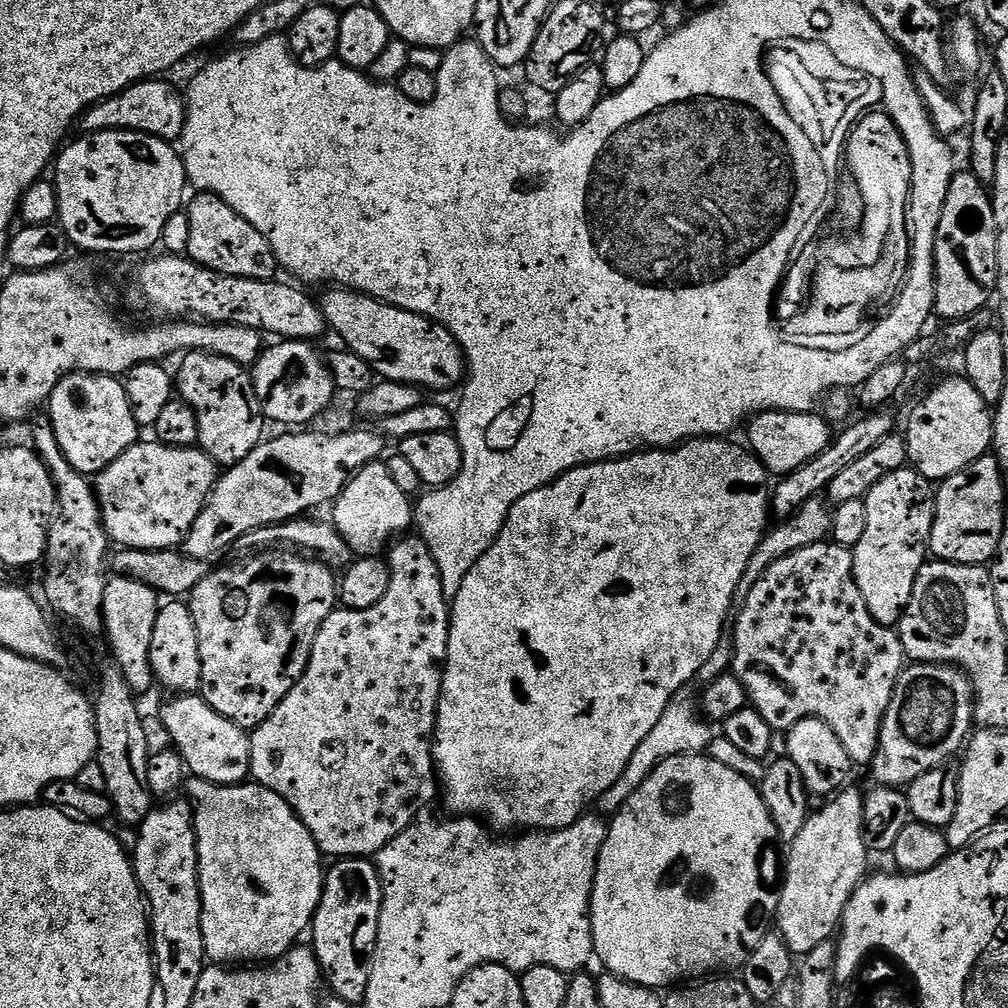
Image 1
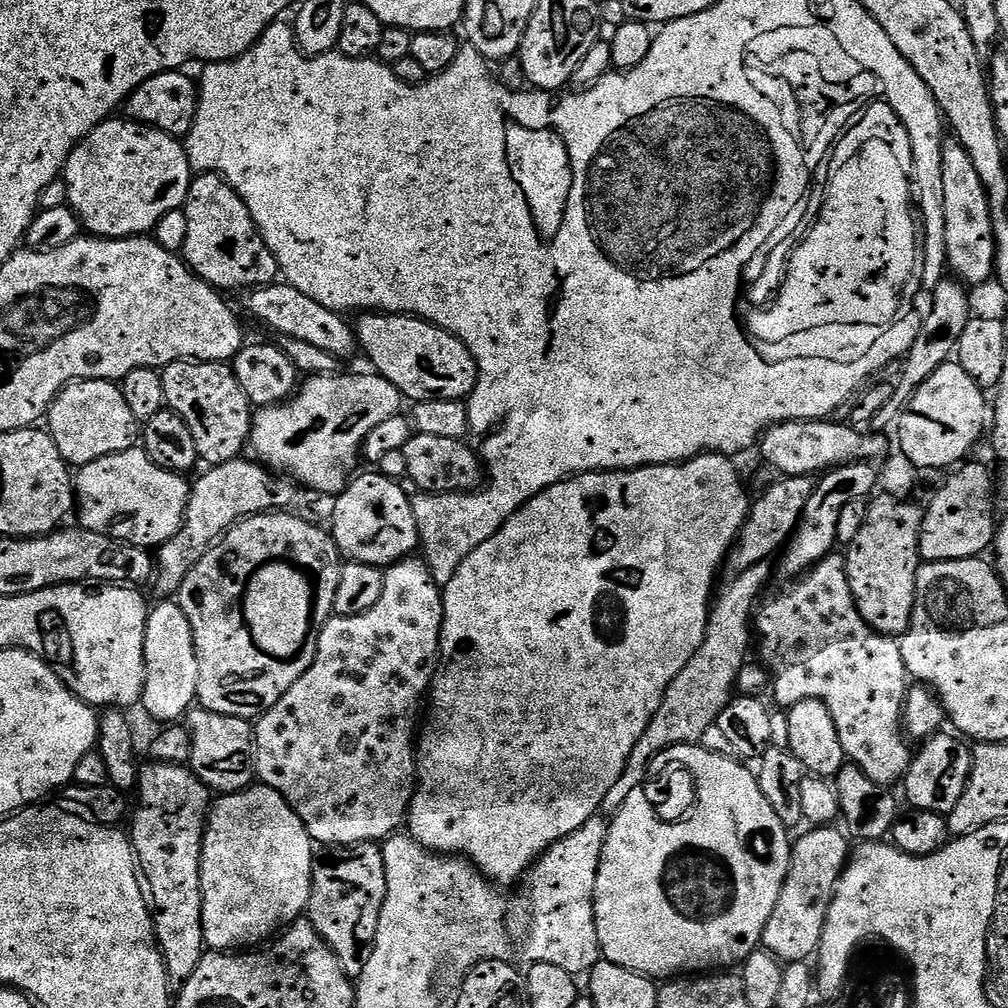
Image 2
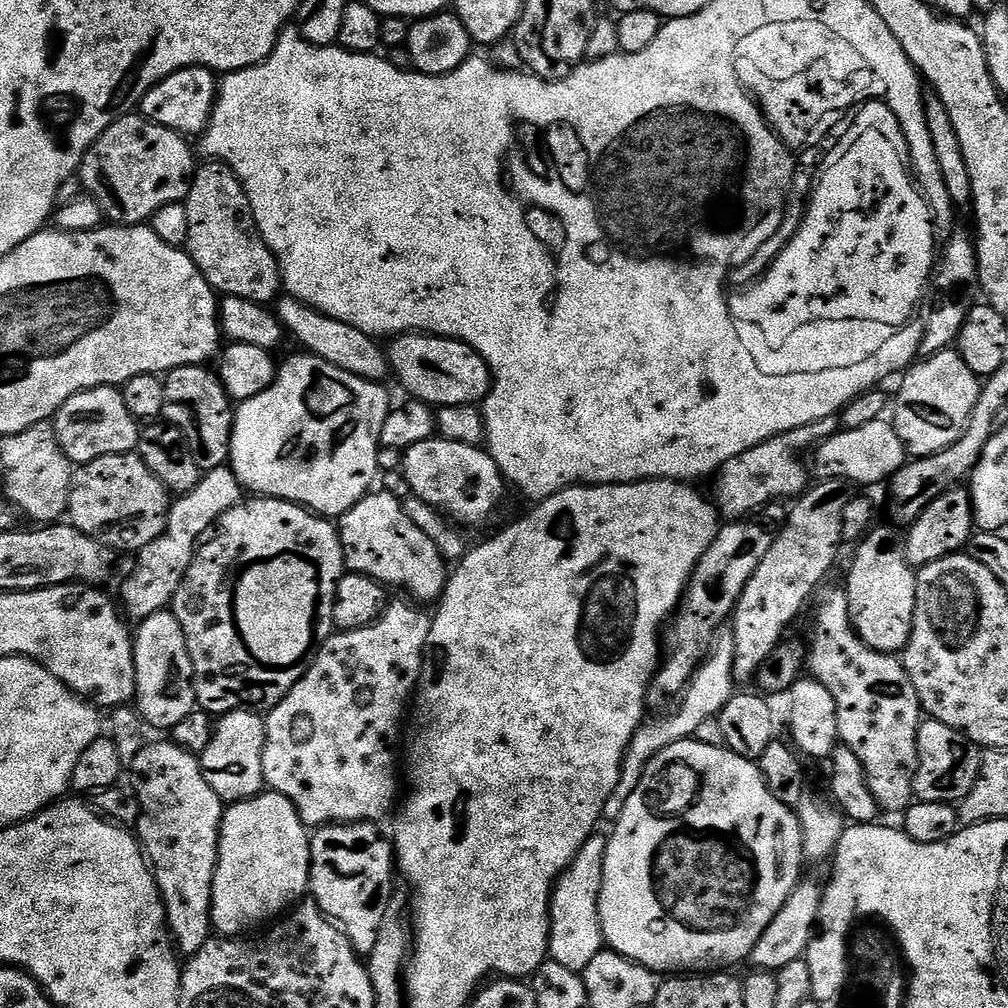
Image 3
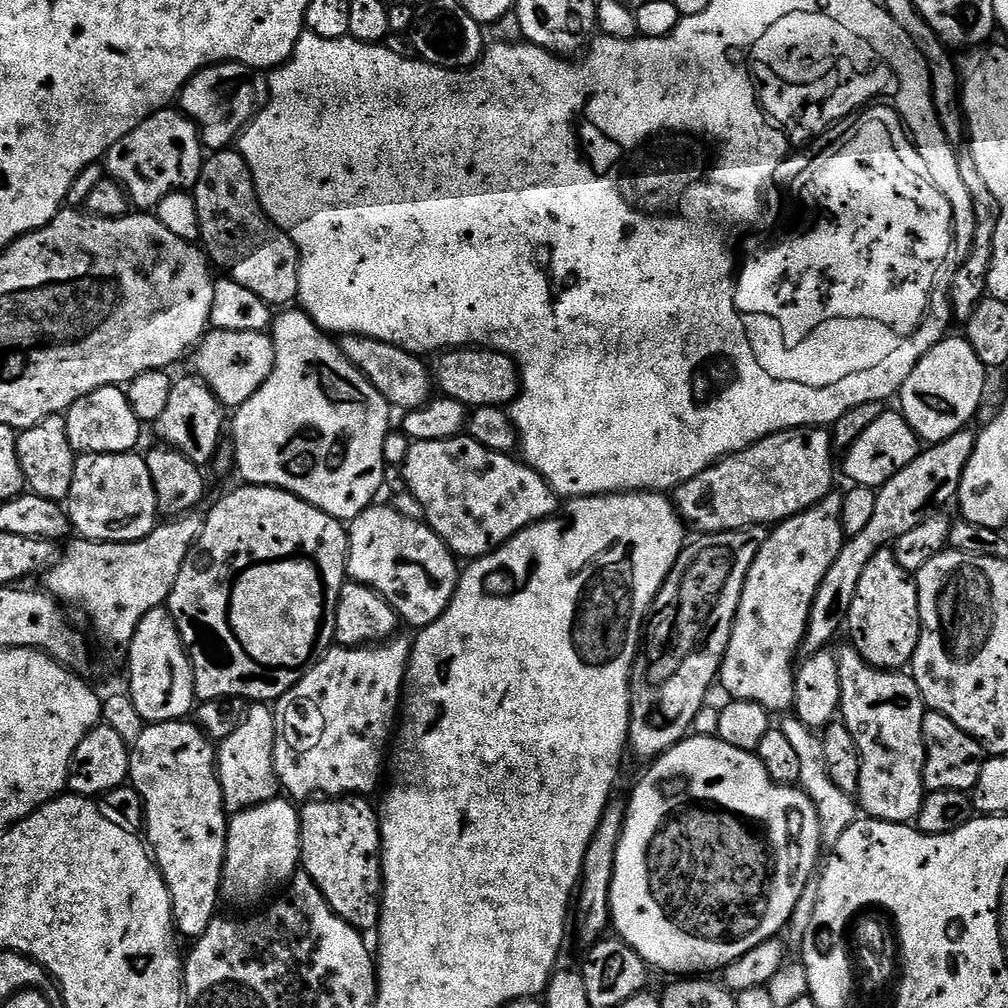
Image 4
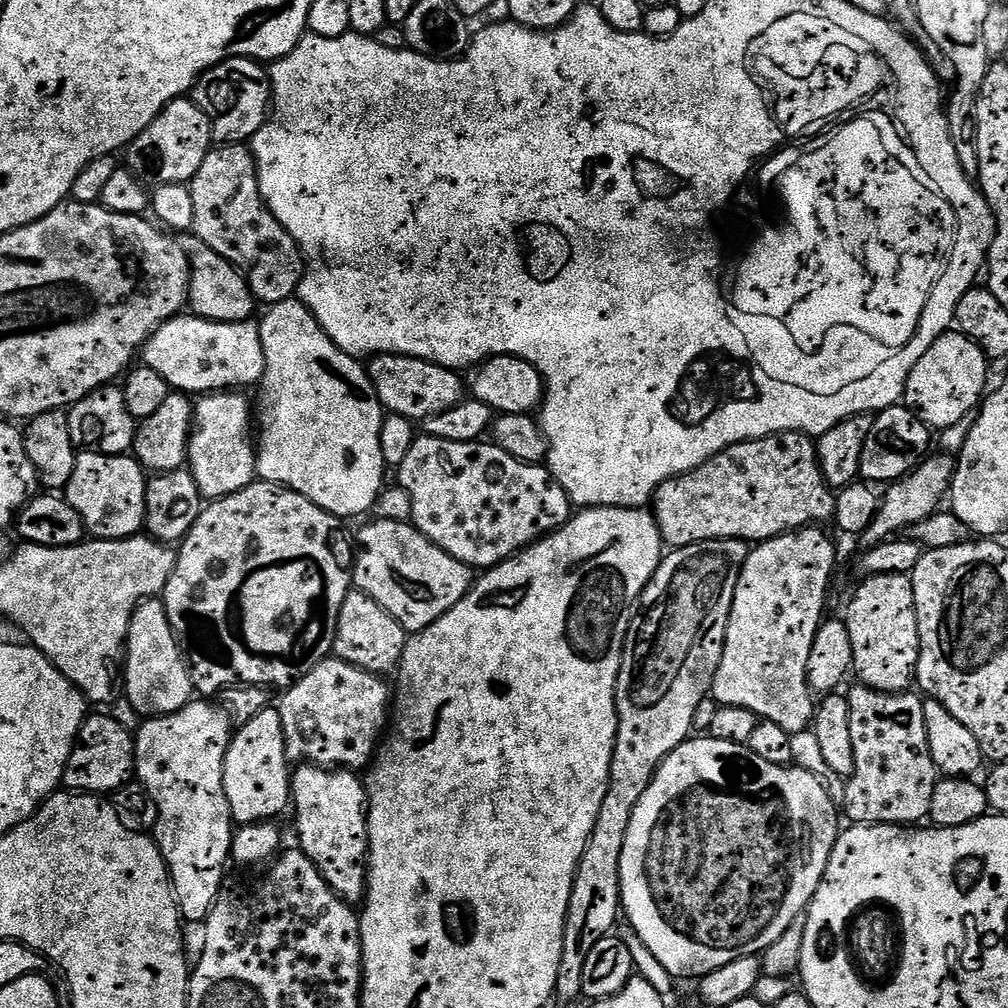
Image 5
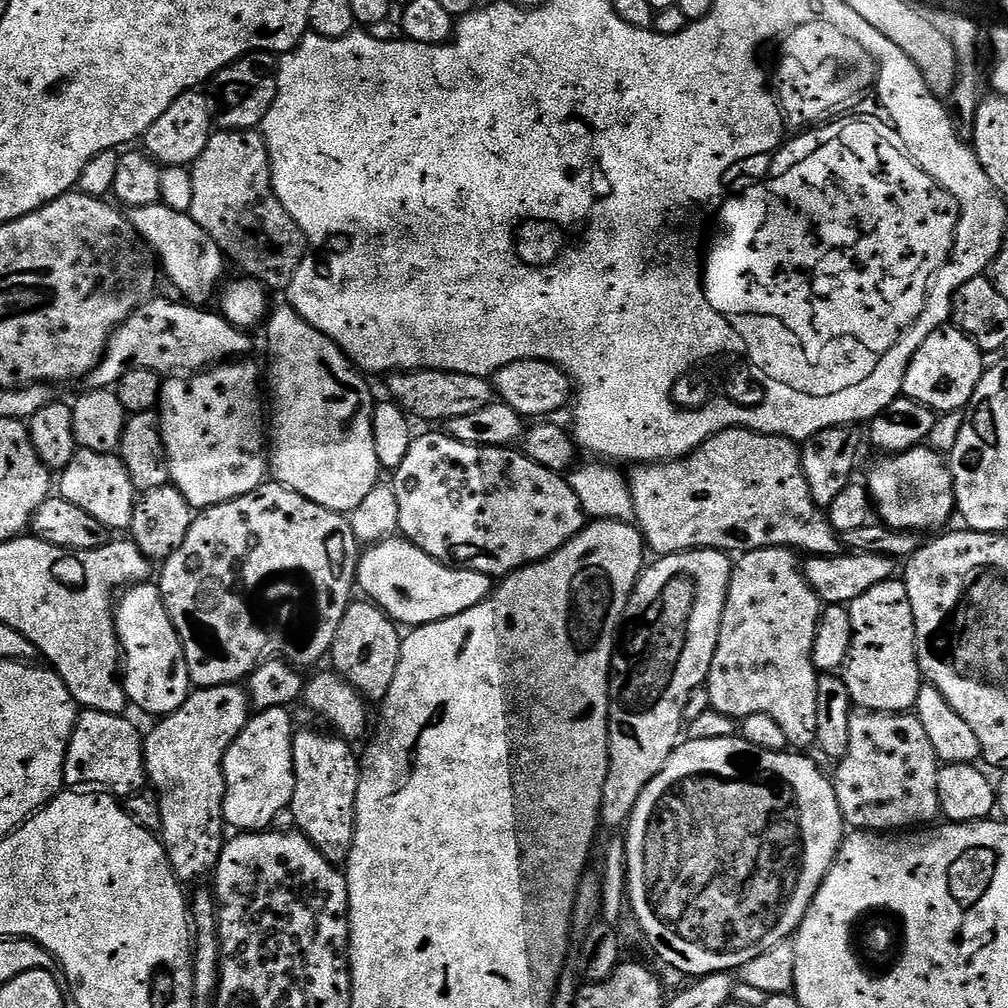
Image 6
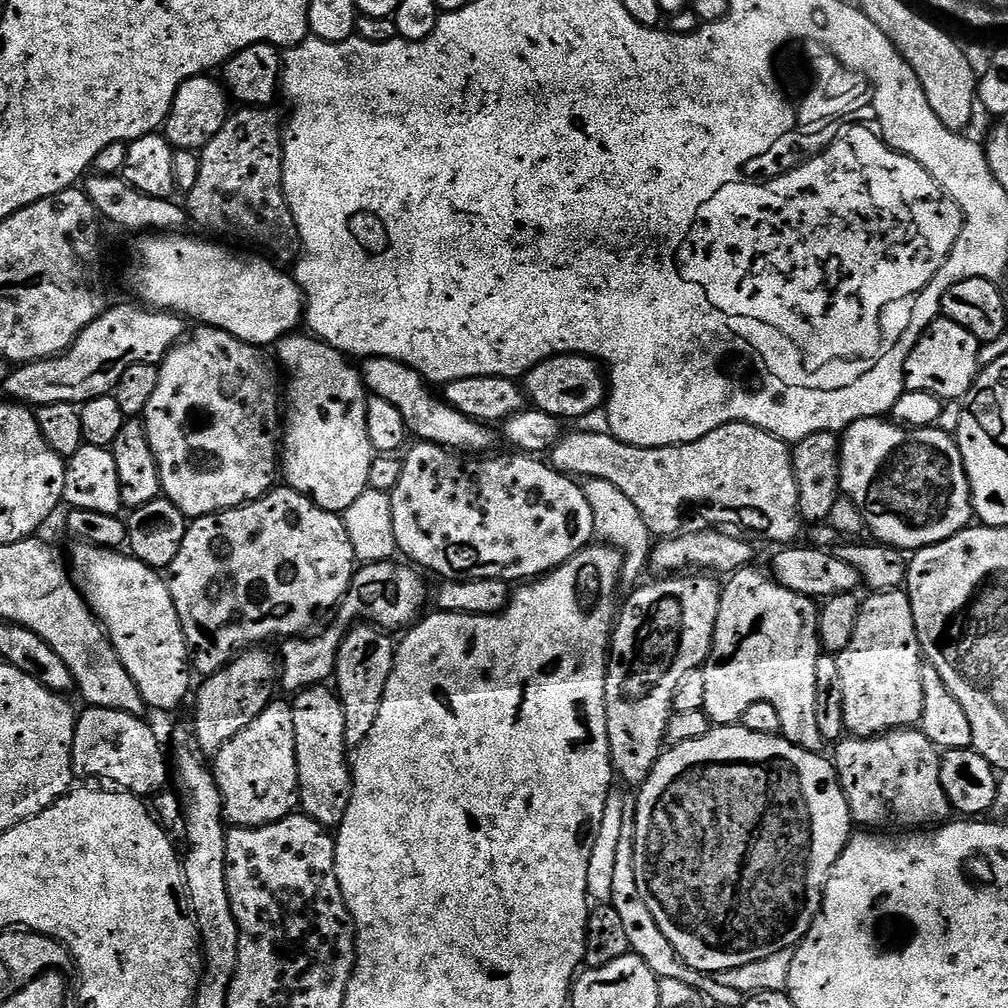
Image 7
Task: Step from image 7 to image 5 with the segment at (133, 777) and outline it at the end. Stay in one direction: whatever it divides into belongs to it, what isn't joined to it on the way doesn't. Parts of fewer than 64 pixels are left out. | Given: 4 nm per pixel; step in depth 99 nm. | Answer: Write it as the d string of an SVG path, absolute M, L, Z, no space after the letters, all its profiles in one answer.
M89 715L80 727L68 759L63 787L84 794L111 794L133 779L135 766L136 745L133 733L127 732L112 716Z

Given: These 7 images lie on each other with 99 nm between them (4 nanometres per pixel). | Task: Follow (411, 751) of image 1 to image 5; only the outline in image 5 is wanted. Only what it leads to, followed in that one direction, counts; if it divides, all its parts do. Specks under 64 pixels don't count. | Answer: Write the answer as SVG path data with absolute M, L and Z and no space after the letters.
M335 658L323 660L297 680L278 703L289 761L337 770L367 769L390 724L390 684L384 680L383 675Z

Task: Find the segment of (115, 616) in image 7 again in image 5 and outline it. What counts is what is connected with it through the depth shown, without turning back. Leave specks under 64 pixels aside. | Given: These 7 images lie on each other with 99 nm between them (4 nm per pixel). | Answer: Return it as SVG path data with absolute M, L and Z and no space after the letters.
M153 598L144 601L137 608L128 627L128 643L126 645L126 663L122 668L122 680L126 685L126 700L132 703L136 712L141 712L141 717L168 716L171 712L182 710L190 703L194 696L194 685L190 675L190 665L181 649L176 631L170 626L170 618L164 609L164 601Z

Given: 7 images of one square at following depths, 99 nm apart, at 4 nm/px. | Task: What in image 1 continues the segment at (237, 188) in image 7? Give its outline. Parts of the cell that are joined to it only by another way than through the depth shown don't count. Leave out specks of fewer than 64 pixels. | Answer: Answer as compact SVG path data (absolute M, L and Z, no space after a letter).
M209 192L193 195L187 201L186 211L190 218L190 246L187 255L195 264L201 264L223 276L237 276L251 280L274 280L278 276L276 255L272 253L270 242L242 218L222 198Z

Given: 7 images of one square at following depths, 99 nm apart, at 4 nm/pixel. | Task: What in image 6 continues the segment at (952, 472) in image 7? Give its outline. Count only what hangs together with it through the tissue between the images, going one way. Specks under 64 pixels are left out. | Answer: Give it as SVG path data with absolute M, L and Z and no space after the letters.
M929 446L911 448L905 452L885 455L868 472L866 487L872 498L874 512L889 528L902 531L916 531L927 533L927 528L940 528L951 516L956 507L956 489L952 486L952 470L947 459L944 460Z

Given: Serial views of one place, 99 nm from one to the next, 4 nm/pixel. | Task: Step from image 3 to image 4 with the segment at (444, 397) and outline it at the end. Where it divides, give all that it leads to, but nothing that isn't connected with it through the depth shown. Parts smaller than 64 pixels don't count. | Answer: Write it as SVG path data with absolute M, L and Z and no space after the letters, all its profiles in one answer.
M469 346L441 351L438 359L440 361L437 362L436 368L434 364L434 380L438 385L439 391L445 396L462 402L469 409L485 408L486 406L508 406L520 394L522 385L516 363L500 352L494 352L479 346Z

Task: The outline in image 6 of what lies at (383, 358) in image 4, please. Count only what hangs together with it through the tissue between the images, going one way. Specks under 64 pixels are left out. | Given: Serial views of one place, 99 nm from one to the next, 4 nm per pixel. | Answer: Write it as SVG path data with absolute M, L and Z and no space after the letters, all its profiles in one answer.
M427 368L421 372L393 372L387 380L388 392L392 395L389 397L399 404L409 417L417 421L420 419L447 422L454 418L462 418L462 414L474 414L497 399L493 381L474 374L439 372Z

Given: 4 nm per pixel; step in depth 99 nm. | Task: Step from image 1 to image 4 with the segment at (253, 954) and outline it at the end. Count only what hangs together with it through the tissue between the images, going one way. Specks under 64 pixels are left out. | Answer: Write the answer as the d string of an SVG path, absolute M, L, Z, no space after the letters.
M291 799L268 800L253 808L245 808L243 812L237 812L229 819L222 885L225 901L229 900L232 904L252 904L255 900L262 899L275 884L287 885L300 867L300 813Z

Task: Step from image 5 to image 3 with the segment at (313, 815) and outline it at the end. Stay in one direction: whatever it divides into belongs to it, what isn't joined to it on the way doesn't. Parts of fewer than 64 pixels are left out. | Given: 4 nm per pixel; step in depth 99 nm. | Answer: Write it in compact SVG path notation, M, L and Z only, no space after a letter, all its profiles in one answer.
M372 822L358 824L325 824L310 836L311 899L329 920L342 929L352 947L360 954L371 954L378 942L386 910L394 899L394 844L379 832Z

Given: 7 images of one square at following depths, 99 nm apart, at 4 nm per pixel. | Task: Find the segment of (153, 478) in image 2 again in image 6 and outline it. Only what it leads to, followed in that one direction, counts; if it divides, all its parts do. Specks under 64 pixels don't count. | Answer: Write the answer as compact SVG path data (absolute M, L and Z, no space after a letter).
M79 449L74 458L70 458L70 466L59 473L58 492L66 502L74 502L74 506L86 510L86 514L93 518L98 518L98 522L102 522L102 526L109 530L131 529L138 493L130 482L130 474L126 474L126 466L119 455Z

